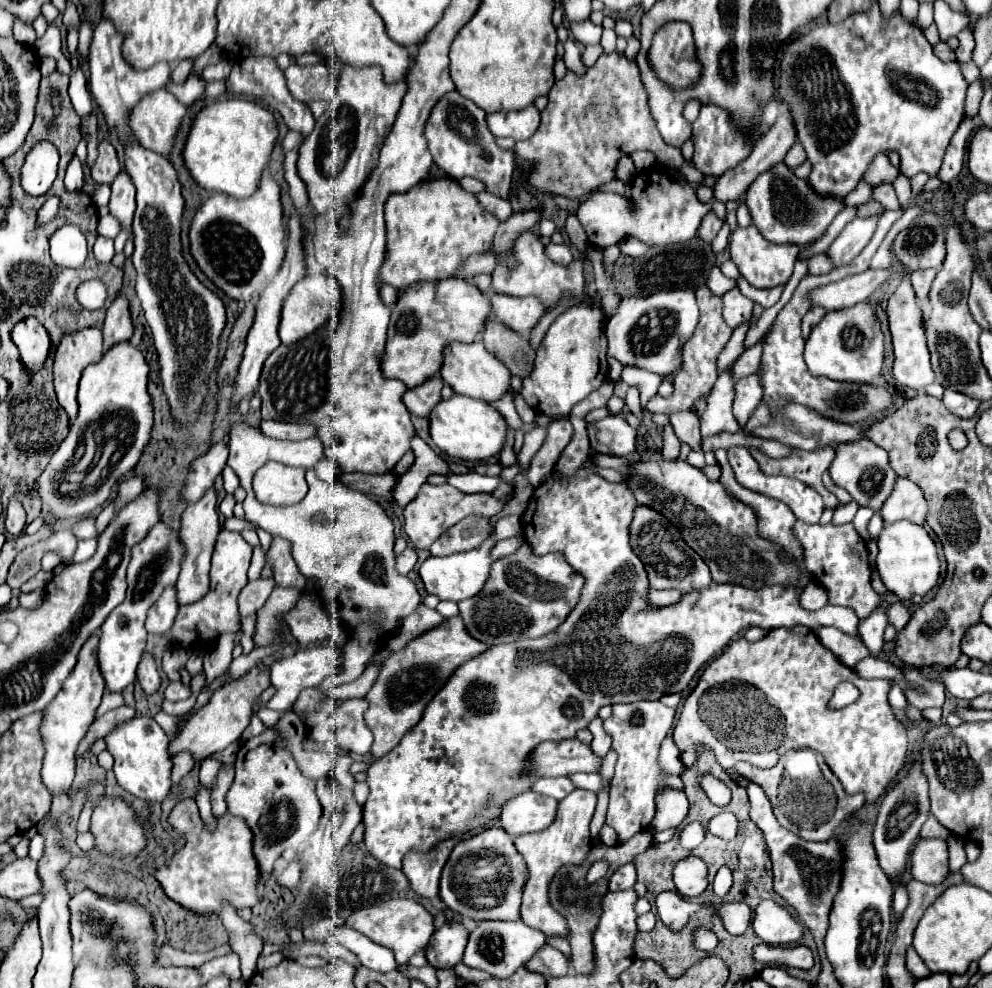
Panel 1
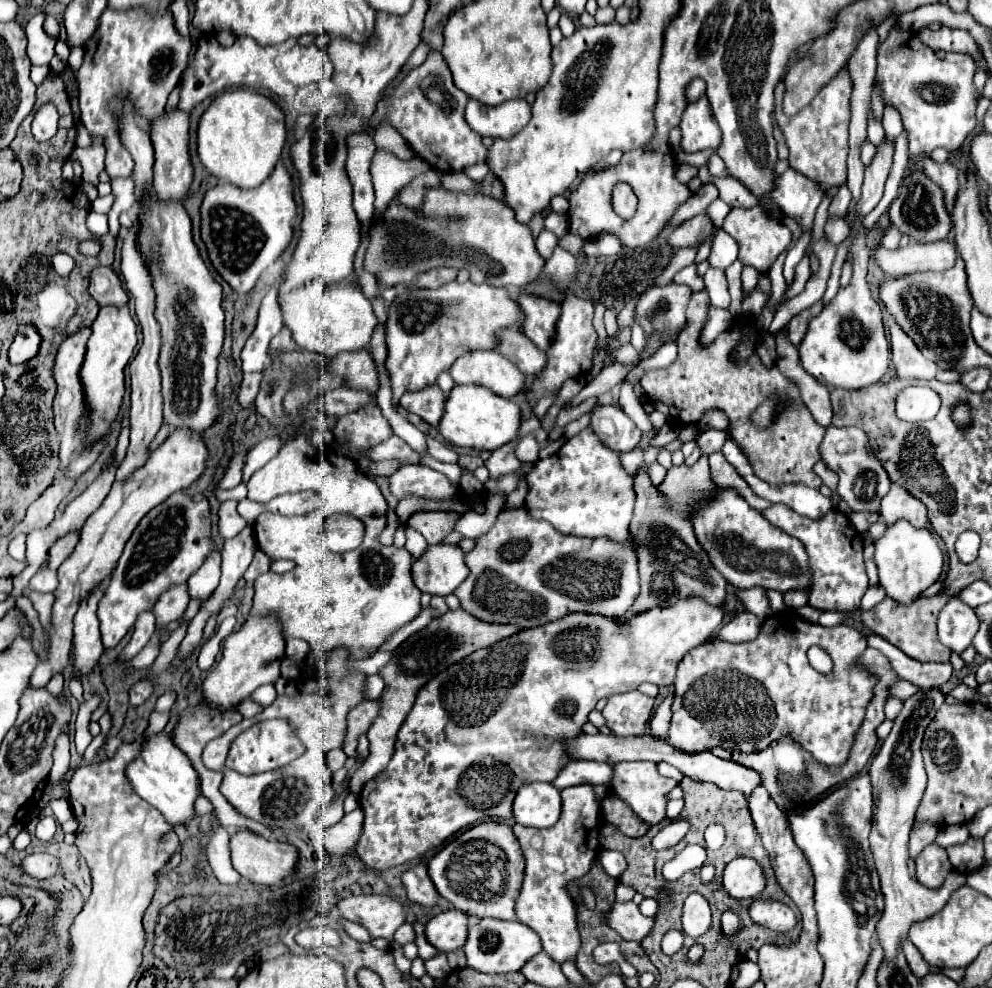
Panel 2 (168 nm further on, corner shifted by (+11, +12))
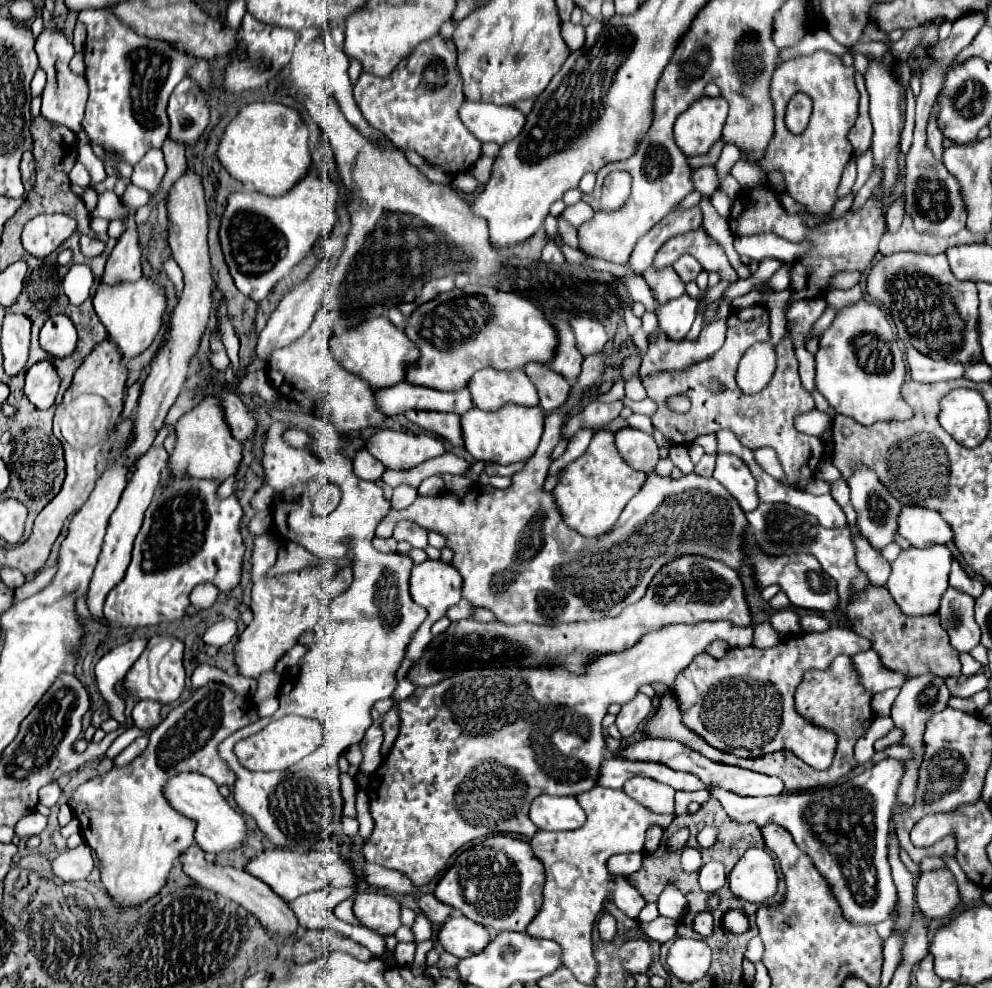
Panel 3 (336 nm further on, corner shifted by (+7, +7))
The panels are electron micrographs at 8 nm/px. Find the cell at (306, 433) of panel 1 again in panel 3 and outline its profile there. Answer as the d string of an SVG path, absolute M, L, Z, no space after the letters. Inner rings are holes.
M401 381L389 389L373 389L375 405L387 417L405 413L409 409L423 409L423 411L453 411L457 415L465 413L469 405L473 405L467 389L457 391L435 391L429 387L409 385Z

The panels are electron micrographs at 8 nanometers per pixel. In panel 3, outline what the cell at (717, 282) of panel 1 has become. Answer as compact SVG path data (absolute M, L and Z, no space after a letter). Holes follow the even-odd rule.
M649 267L643 277L645 277L649 289L655 291L655 301L657 303L669 301L669 299L679 297L679 295L685 293L685 285L681 283L681 277L671 267L665 267L661 271L657 271L655 267Z

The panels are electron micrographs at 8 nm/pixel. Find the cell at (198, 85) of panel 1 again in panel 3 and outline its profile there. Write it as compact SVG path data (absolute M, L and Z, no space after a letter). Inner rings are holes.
M85 9L79 13L79 21L87 27L85 41L85 65L89 83L89 101L83 117L83 129L89 139L109 151L129 165L135 165L151 147L161 147L169 133L167 101L181 79L187 77L189 69L197 59L185 51L179 51L173 43L161 39L149 39L135 33L131 27L121 23L108 9Z

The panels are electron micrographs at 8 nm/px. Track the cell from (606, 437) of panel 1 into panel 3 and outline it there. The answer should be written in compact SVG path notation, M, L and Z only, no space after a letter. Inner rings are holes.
M625 427L615 433L615 445L619 455L637 471L649 473L659 461L659 449L655 439L639 429Z

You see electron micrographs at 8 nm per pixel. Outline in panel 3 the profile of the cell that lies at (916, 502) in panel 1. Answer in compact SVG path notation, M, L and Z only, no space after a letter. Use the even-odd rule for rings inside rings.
M903 505L897 533L905 537L913 547L929 547L937 543L949 543L953 539L953 531L937 511L929 511L923 507Z

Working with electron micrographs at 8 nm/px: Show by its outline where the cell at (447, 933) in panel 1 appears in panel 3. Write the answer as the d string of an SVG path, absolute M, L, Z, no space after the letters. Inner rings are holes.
M463 915L447 919L437 937L443 949L459 959L479 953L489 943L487 929L475 921L469 921Z

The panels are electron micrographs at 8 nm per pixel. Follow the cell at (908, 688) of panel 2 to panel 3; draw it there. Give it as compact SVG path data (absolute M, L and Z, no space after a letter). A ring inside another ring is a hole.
M897 687L895 689L887 689L887 691L881 691L873 697L871 701L871 707L873 707L873 713L877 717L883 717L883 715L889 715L891 713L891 705L897 697Z

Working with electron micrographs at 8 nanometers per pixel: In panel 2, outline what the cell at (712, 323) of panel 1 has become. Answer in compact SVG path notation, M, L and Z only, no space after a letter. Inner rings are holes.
M707 291L694 292L687 308L687 328L677 340L679 356L677 360L665 370L649 370L641 378L641 386L645 388L647 396L655 400L655 410L661 412L667 418L667 424L673 426L689 426L697 424L701 416L709 410L721 410L729 418L729 434L733 440L745 448L747 458L753 464L755 474L773 484L773 486L785 486L785 484L805 484L809 488L819 488L821 478L813 472L813 464L821 460L819 446L825 436L825 428L815 424L811 418L807 406L801 400L799 388L793 380L785 378L777 364L765 366L761 358L747 358L747 360L733 360L733 352L737 350L745 322L737 322L737 326L731 326L725 330L717 340L703 348L699 346L700 332L704 327L710 300ZM771 398L785 398L787 404L775 414L773 422L765 428L757 426L749 416L755 412L757 406Z

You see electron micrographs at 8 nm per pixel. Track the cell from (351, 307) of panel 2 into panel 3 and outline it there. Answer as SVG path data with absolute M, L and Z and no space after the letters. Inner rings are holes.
M373 317L365 319L353 329L347 329L339 335L329 337L329 351L333 353L335 361L355 373L357 377L365 379L373 389L383 389L395 385L405 379L405 363L413 363L419 357L415 345L405 337L401 329L397 329L387 317Z

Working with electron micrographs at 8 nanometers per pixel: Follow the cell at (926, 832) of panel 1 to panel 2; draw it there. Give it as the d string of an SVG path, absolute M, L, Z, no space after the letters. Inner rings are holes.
M923 824L919 826L915 832L911 832L911 842L909 842L909 852L911 852L911 858L917 858L919 852L929 844L933 842L937 836L937 828L931 826L931 824Z

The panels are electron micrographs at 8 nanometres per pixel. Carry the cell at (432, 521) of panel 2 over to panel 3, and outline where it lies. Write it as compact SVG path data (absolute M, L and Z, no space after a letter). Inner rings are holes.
M401 521L399 523L399 527L395 529L395 539L397 541L407 541L413 547L419 547L419 549L425 549L429 545L427 543L427 529L419 527L419 525L413 525L411 521Z

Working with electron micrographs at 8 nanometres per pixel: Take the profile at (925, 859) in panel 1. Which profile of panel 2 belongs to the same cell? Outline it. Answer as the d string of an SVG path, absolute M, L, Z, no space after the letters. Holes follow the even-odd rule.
M929 844L915 862L917 862L917 882L933 890L941 888L947 874L953 870L947 852L937 844Z

